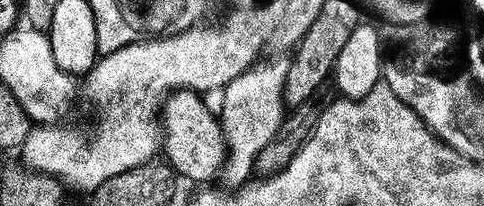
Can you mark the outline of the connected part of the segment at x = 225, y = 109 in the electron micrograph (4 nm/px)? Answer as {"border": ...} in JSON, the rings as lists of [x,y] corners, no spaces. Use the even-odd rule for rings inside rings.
{"border":[[[272,57],[269,62],[252,65],[243,69],[228,86],[223,87],[223,103],[217,106],[217,117],[222,124],[225,136],[227,158],[223,162],[221,182],[227,186],[242,187],[250,176],[259,154],[270,144],[279,129],[283,126],[283,89],[285,76],[289,72],[289,61],[286,57]]]}

